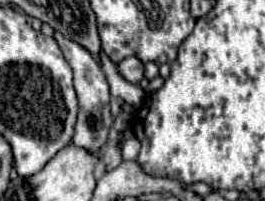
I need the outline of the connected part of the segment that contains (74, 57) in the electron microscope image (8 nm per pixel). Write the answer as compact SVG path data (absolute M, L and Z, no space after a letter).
M56 33L56 41L60 45L60 49L64 51L66 61L70 63L72 71L74 71L74 89L78 95L78 123L76 123L76 131L74 131L74 139L72 143L78 147L88 149L90 153L100 153L100 147L108 141L108 131L112 127L112 115L110 115L110 91L108 91L108 81L104 77L102 67L96 63L96 59L82 49L78 43L62 37L60 33Z

